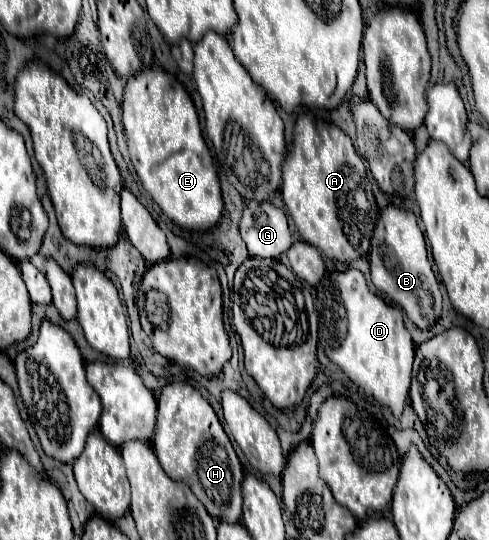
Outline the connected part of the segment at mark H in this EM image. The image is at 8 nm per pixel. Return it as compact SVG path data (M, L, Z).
M174 382L164 386L158 394L158 424L152 436L152 450L162 468L174 480L190 486L196 498L216 520L238 522L242 516L242 464L226 436L210 402L190 384Z

